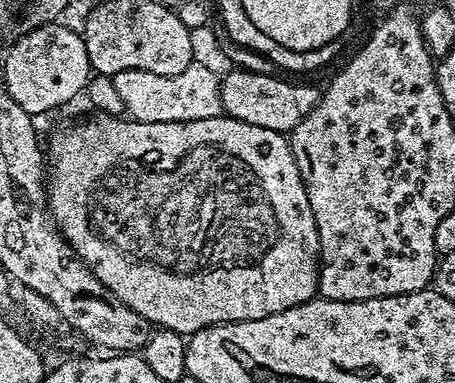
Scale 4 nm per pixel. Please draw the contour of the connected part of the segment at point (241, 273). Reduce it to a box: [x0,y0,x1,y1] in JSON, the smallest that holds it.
[44,112,318,336]

